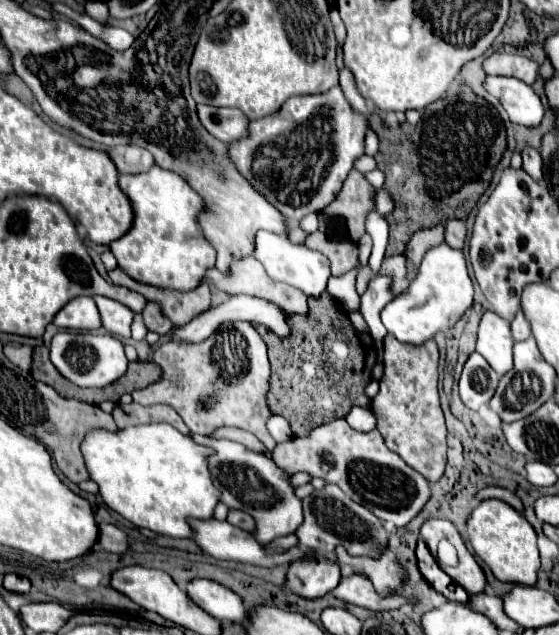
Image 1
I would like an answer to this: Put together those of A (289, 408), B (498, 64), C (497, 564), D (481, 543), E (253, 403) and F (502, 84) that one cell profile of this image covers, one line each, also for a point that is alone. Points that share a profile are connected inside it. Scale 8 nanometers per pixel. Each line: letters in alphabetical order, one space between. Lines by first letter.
A
B
C D
E
F

